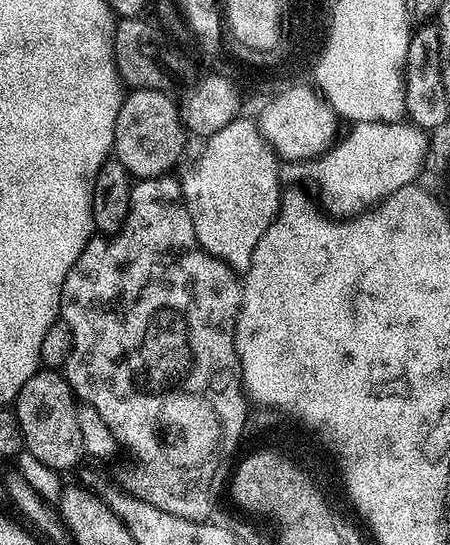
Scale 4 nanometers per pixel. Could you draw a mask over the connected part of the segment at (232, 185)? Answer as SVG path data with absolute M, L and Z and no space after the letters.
M237 116L230 124L226 124L226 128L222 128L222 132L214 132L214 136L210 136L203 146L204 151L197 156L196 163L182 174L184 201L190 204L194 232L201 250L220 258L237 275L243 276L248 273L258 240L262 240L266 228L270 228L276 213L280 211L282 162L264 130L248 117Z

